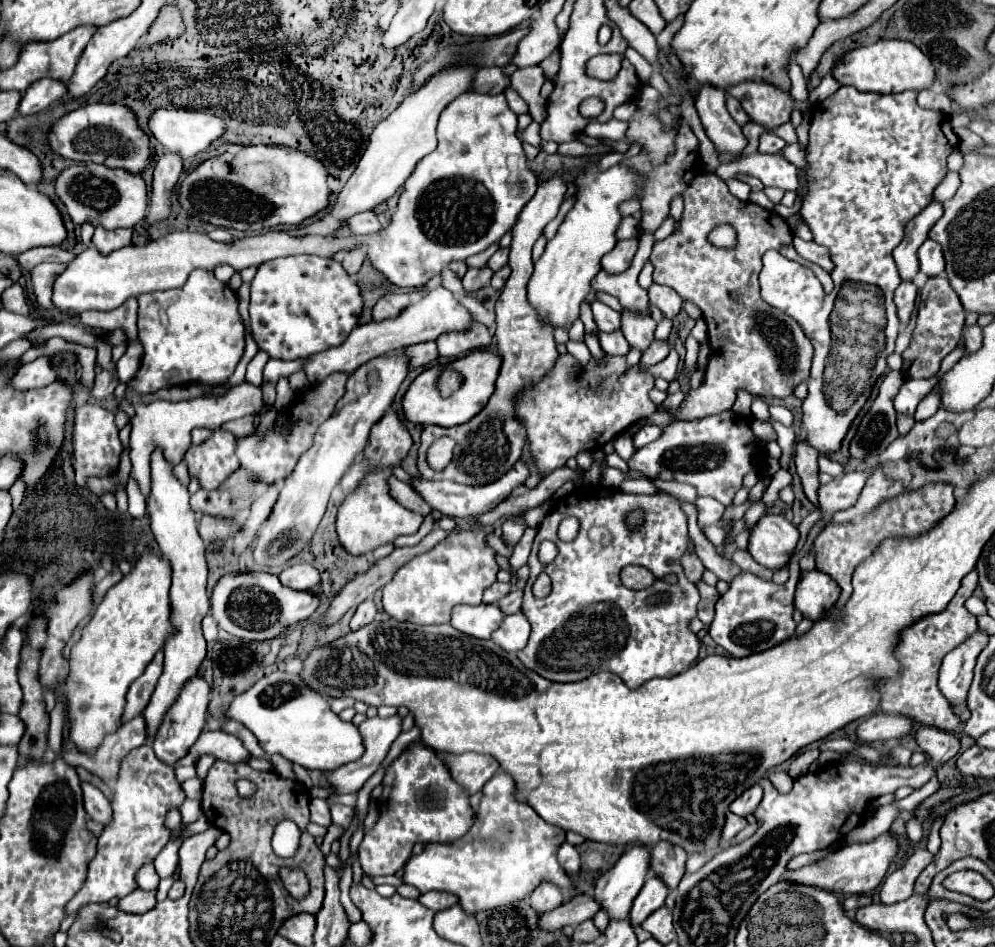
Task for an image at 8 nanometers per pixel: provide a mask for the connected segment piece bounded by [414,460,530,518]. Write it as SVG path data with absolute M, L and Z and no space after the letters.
M518 460L518 464L510 472L506 472L500 480L496 480L492 484L486 484L486 486L464 486L464 484L456 484L456 482L424 482L424 480L416 480L414 490L434 510L438 510L444 516L452 516L452 518L468 518L468 516L472 516L472 518L476 518L476 516L480 516L484 512L490 512L498 504L502 504L516 486L526 482L528 476L530 476L528 464L524 460Z

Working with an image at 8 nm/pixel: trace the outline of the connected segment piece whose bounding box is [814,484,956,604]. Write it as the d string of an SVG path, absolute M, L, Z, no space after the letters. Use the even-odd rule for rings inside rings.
M930 484L930 486L924 486L916 492L902 494L894 500L886 500L870 516L866 516L854 524L830 524L830 526L826 526L818 534L818 538L814 540L816 568L820 572L826 572L828 576L832 576L838 582L838 586L842 588L838 604L844 604L852 594L850 580L852 580L852 572L856 570L856 566L868 558L882 540L902 538L902 536L914 538L926 530L924 520L928 520L928 528L932 528L944 516L948 516L948 512L952 512L954 506L956 506L956 498L954 498L954 488L950 484ZM860 544L862 544L862 554L860 554Z

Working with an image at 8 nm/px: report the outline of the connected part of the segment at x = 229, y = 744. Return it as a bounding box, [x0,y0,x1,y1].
[176,732,248,766]

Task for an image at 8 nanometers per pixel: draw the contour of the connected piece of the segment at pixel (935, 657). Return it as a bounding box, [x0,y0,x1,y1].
[880,570,978,732]

